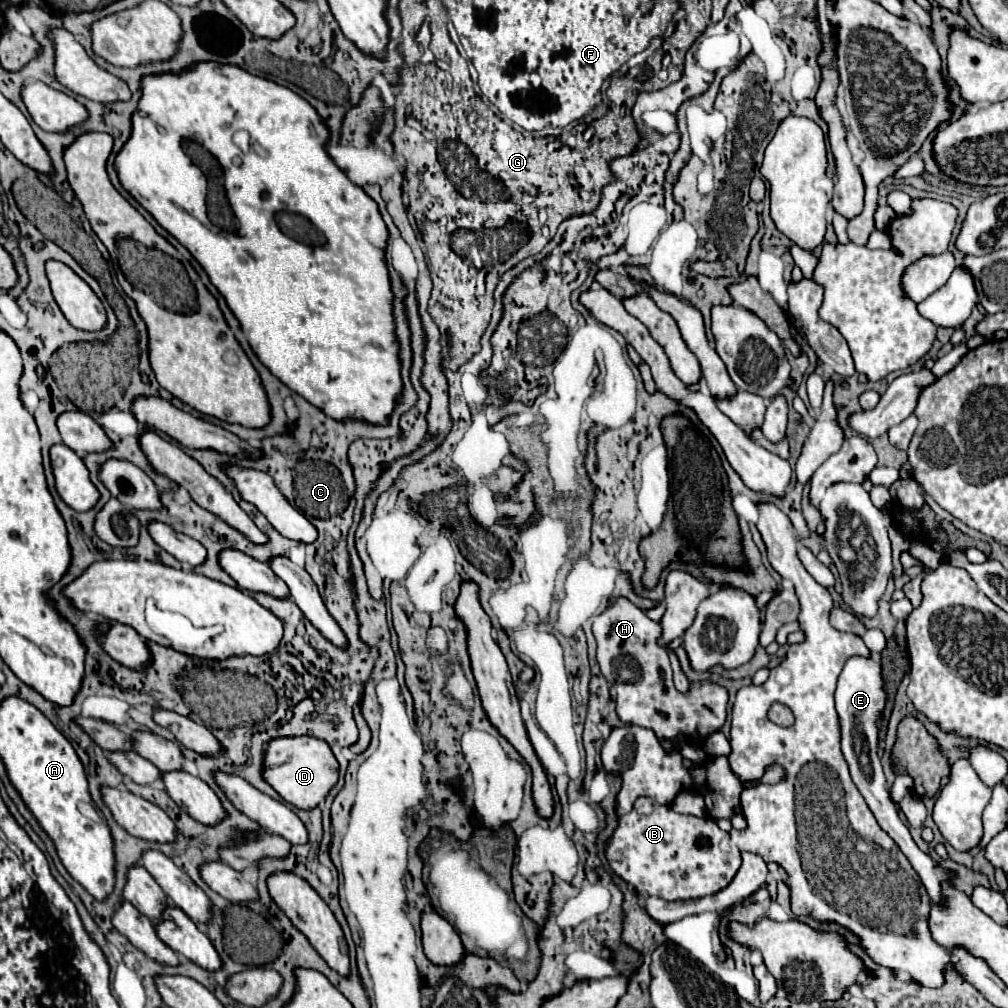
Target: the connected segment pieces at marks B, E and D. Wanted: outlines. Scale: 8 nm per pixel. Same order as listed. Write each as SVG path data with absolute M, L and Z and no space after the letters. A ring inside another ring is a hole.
M640 797L634 809L618 819L618 829L608 841L606 857L612 871L634 885L638 893L658 895L666 901L714 895L738 871L738 847L714 819L676 813L672 807L650 801L650 797Z
M872 653L868 659L862 659L862 657L848 659L842 673L840 673L838 689L836 689L836 711L838 711L840 727L842 727L842 753L848 761L848 765L850 765L852 781L858 787L858 791L862 793L862 797L866 799L866 803L868 803L870 811L874 813L878 825L896 841L896 845L908 857L914 871L920 875L930 899L934 903L940 903L940 883L946 881L946 879L952 879L952 873L942 871L932 861L932 857L922 853L918 849L918 845L912 841L906 825L900 821L896 809L894 809L894 803L892 803L888 787L886 787L886 777L884 777L884 771L882 771L882 763L876 755L876 743L878 743L876 719L878 719L878 713L884 709L884 701L886 701L880 671L882 671L880 669L880 655Z
M316 737L274 739L266 747L266 781L298 809L314 809L324 803L328 791L338 783L338 765L330 745Z

